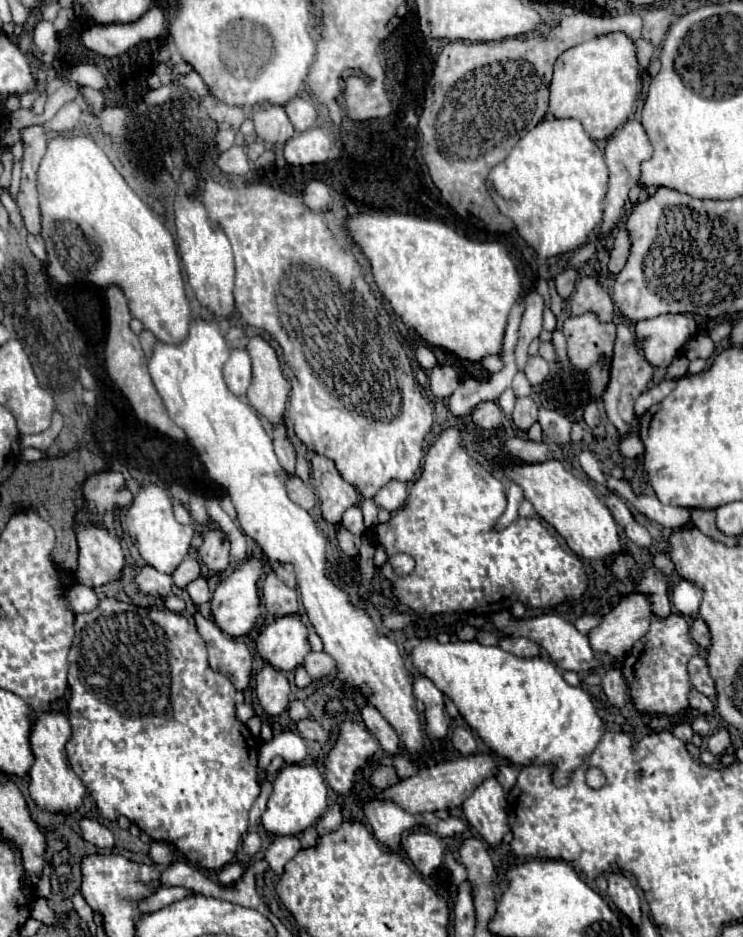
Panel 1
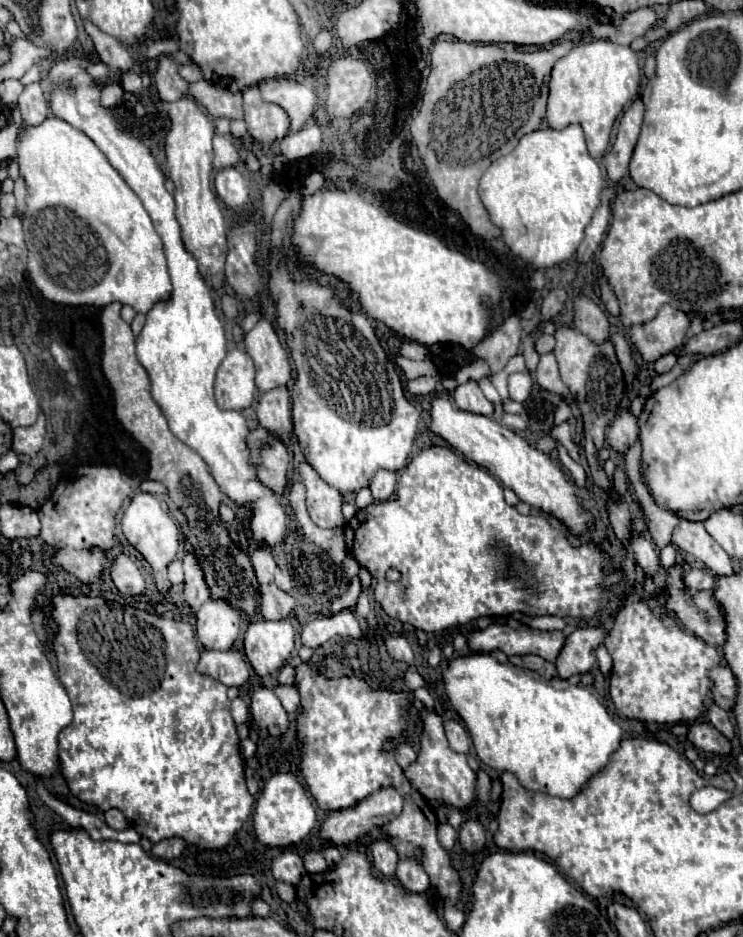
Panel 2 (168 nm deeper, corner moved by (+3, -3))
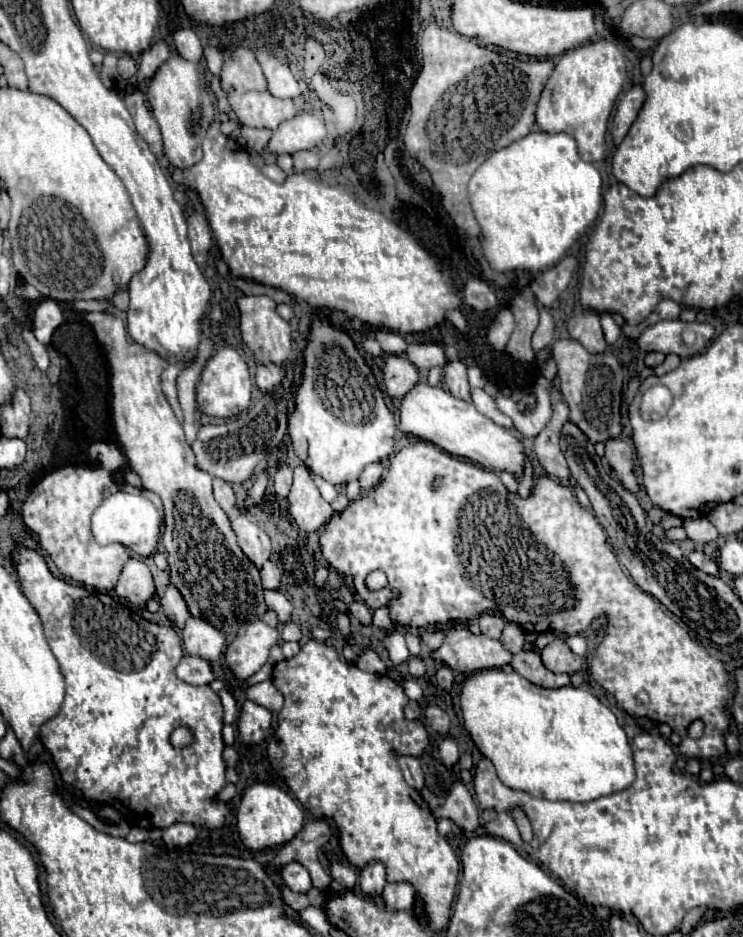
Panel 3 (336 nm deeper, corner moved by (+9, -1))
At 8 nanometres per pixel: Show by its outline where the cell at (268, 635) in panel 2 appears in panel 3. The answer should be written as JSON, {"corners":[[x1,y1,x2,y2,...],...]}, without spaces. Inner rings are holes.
{"corners":[[256,620,246,626,242,634,238,634,226,648,226,664,238,680,246,680,254,672,258,672,266,660,268,652,274,644,278,644,278,630,270,628,262,620]]}

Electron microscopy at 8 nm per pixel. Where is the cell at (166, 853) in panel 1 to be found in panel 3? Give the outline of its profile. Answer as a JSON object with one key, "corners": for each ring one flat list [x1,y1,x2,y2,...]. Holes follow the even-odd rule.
{"corners":[[176,822,164,830,162,840,166,842,166,846,186,846,196,838,196,834,198,834,198,830,194,824]]}

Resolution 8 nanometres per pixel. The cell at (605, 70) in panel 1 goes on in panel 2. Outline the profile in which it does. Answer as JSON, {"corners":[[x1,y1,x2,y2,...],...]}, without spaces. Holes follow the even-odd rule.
{"corners":[[594,40,574,48,560,58,552,70,548,96,550,128,580,124,586,136,588,150,594,158,602,158,610,144,610,132,626,104,636,100,640,86,638,56,630,46,620,46,610,40]]}

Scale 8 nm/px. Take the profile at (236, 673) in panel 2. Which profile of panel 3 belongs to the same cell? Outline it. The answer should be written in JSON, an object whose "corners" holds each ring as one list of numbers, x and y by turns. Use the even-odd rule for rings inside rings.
{"corners":[[184,654,178,668,176,668,176,676,186,682,186,684,210,684,216,674,212,670,212,664,208,664,206,660,198,658,198,656,190,656,190,654]]}

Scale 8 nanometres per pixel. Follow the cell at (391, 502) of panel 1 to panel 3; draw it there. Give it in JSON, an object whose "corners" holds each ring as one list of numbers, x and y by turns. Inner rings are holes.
{"corners":[[368,464,366,468,364,468,364,472,360,474,360,486,362,486,362,490,370,490,370,488,374,488,378,482,380,482,380,476,382,476,382,472,384,472,384,466,382,464]]}

